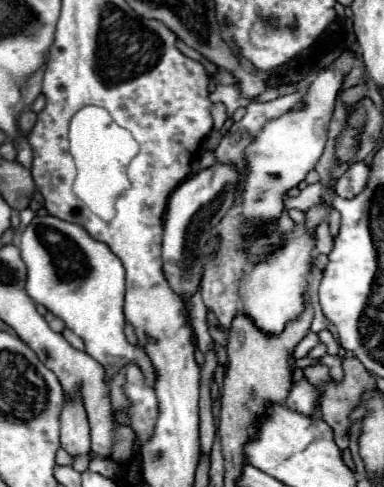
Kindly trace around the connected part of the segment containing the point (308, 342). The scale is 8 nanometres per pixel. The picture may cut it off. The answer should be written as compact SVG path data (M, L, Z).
M308 333L298 345L296 345L296 351L294 351L294 357L296 359L302 359L302 357L306 357L306 353L314 347L318 343L318 337L316 337L316 333Z

